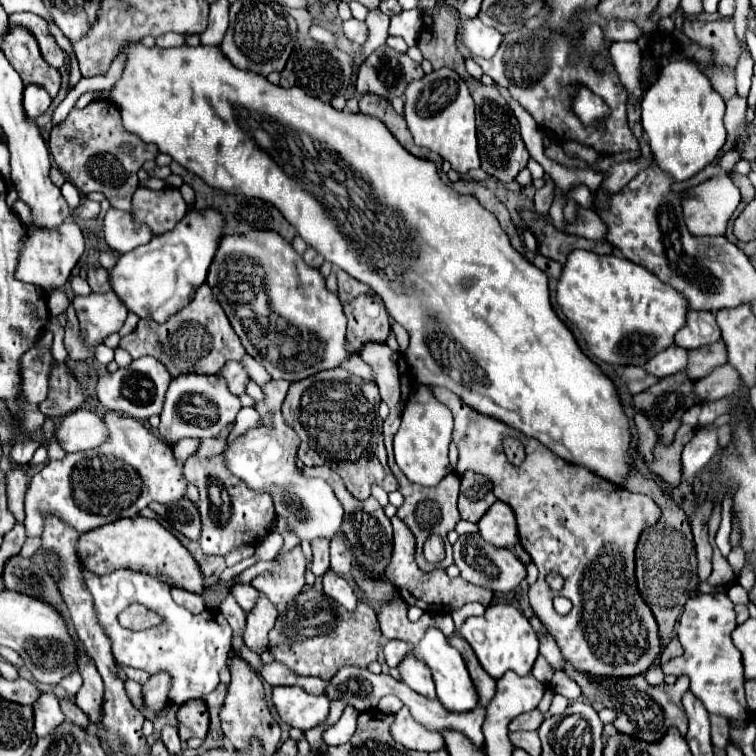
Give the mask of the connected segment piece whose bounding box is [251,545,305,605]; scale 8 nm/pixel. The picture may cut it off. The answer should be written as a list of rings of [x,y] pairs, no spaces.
[[[297,545],[285,555],[277,557],[273,571],[263,573],[251,581],[251,585],[267,595],[273,605],[287,605],[305,587],[305,557]]]

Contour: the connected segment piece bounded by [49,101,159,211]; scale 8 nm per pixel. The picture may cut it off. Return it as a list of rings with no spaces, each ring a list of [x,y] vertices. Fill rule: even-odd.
[[[93,101],[85,109],[73,109],[61,125],[53,127],[49,151],[59,169],[81,193],[87,195],[91,191],[101,191],[111,207],[121,211],[133,211],[131,199],[139,187],[137,171],[147,159],[155,159],[159,153],[155,145],[143,143],[137,135],[123,129],[119,111],[111,101]],[[105,169],[109,169],[109,175],[105,175]]]

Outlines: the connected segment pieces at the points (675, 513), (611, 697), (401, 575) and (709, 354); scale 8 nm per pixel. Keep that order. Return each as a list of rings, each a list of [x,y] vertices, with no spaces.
[[[631,473],[623,487],[635,493],[643,493],[651,497],[659,509],[661,517],[659,521],[645,529],[639,537],[637,549],[635,549],[635,577],[637,577],[637,589],[649,609],[653,611],[657,625],[659,625],[659,637],[671,639],[673,627],[677,617],[683,611],[685,601],[691,597],[691,591],[697,587],[697,559],[695,559],[695,543],[691,535],[691,527],[687,523],[685,513],[675,505],[675,501],[663,491],[661,483],[653,477],[643,477],[641,473]]]
[[[569,663],[565,667],[565,673],[573,675],[577,685],[581,687],[583,691],[583,697],[587,701],[595,701],[595,703],[603,703],[605,707],[611,707],[611,709],[617,709],[617,719],[615,719],[615,727],[619,733],[623,735],[629,735],[629,737],[635,737],[639,741],[645,741],[645,743],[657,743],[667,729],[671,727],[677,727],[681,731],[681,735],[685,737],[687,733],[687,717],[685,717],[685,709],[681,705],[681,697],[683,693],[689,689],[689,679],[683,675],[677,679],[675,685],[647,685],[647,681],[643,679],[643,675],[635,675],[635,677],[621,677],[621,679],[615,679],[615,677],[609,677],[609,679],[599,679],[599,681],[591,681],[583,675],[579,675]]]
[[[393,517],[391,525],[393,525],[393,555],[391,555],[391,561],[389,561],[387,569],[385,569],[385,575],[397,587],[401,599],[407,605],[417,605],[417,607],[425,609],[427,613],[449,613],[449,611],[453,611],[453,609],[457,609],[457,607],[461,607],[465,603],[471,603],[471,601],[477,601],[477,603],[481,603],[485,607],[491,605],[493,593],[489,589],[471,585],[461,577],[451,579],[443,569],[423,573],[415,565],[415,559],[413,559],[413,553],[415,553],[415,537],[413,537],[413,533],[405,527],[405,523],[399,517]]]
[[[717,341],[713,345],[703,345],[699,349],[689,351],[689,361],[687,361],[685,373],[691,381],[697,381],[697,379],[709,375],[721,363],[727,363],[727,351],[725,351],[725,343]]]

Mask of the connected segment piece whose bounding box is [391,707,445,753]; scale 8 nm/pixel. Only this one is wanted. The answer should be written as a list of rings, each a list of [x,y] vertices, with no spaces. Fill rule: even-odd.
[[[403,707],[397,715],[395,721],[391,725],[391,737],[399,743],[405,745],[407,749],[415,749],[415,751],[437,751],[441,747],[445,747],[445,741],[441,737],[441,733],[433,733],[429,729],[425,729],[421,723],[413,721],[411,713],[407,707]]]

